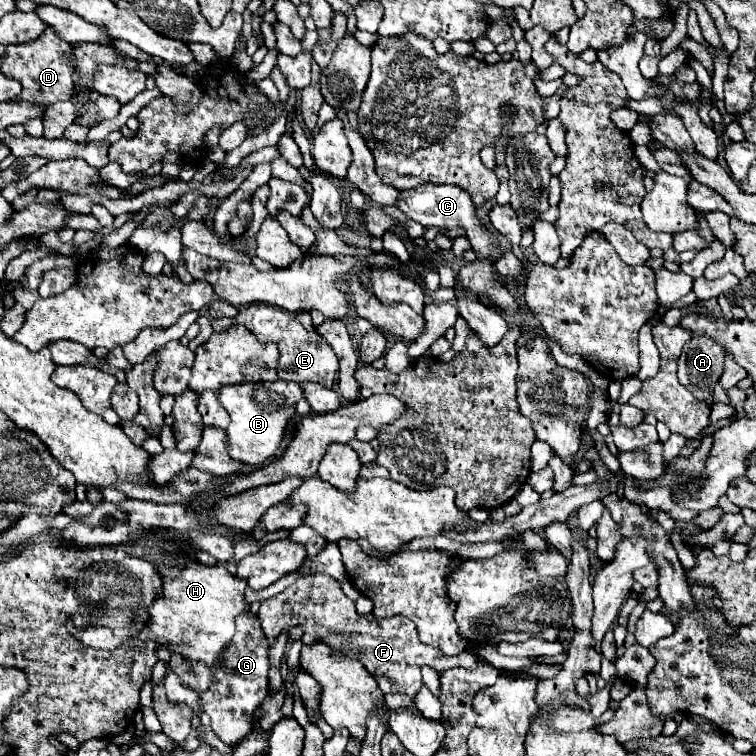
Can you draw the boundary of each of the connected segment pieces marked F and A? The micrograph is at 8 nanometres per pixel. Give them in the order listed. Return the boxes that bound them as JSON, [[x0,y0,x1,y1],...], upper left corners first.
[[259,574,481,696],[677,336,723,402]]

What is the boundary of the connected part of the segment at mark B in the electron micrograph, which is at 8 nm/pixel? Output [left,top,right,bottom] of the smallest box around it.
[217,380,303,466]

